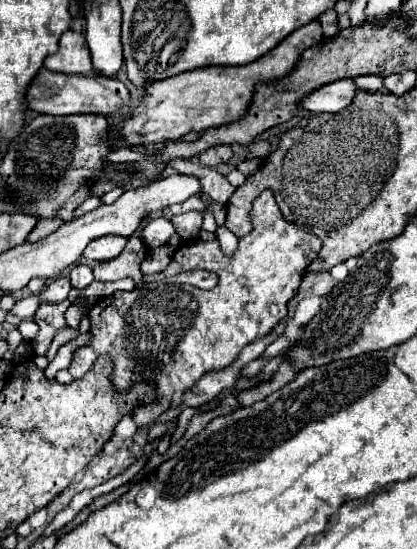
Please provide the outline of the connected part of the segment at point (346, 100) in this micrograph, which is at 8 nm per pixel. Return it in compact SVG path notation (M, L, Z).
M340 80L328 86L322 86L320 90L316 90L316 94L312 94L312 98L304 98L304 110L310 112L340 112L346 106L352 104L356 92L358 92L358 84L354 80Z

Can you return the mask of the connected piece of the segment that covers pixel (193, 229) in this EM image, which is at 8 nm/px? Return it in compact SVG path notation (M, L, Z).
M189 211L173 216L170 220L176 228L176 233L183 241L189 241L198 236L204 219L204 212Z

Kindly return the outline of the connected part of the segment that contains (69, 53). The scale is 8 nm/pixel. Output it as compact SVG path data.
M66 30L60 38L60 48L56 54L44 60L44 68L62 74L88 74L92 72L90 50L86 38L74 30Z

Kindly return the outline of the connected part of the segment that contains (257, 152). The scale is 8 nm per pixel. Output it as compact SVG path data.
M256 140L252 146L248 146L246 158L266 158L270 154L270 142L268 140Z

